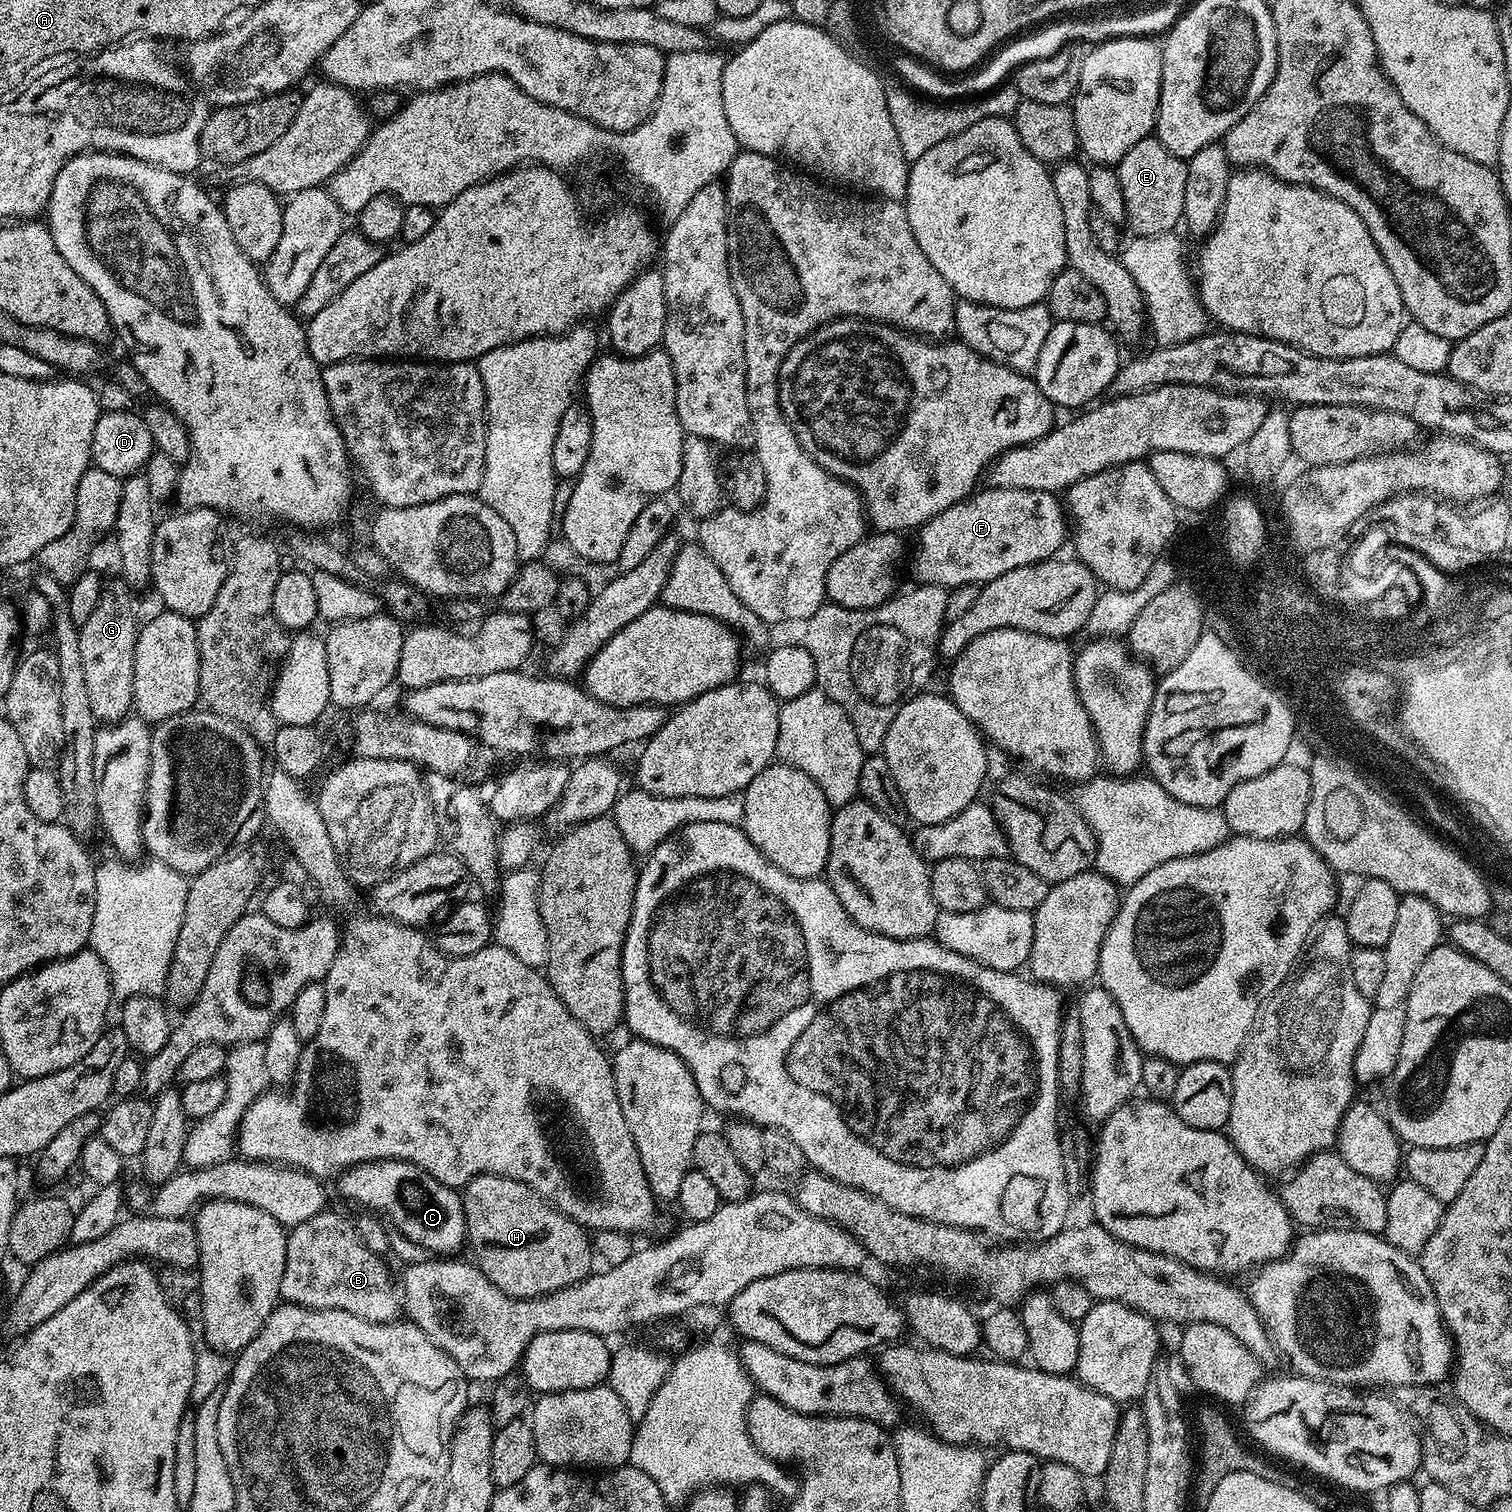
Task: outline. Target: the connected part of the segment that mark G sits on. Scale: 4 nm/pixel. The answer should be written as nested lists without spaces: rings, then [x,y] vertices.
[[[116,578],[113,584],[105,583],[99,602],[86,622],[79,625],[78,646],[86,673],[86,687],[90,693],[90,710],[94,710],[97,721],[104,726],[117,724],[133,711],[134,646],[138,619],[132,596],[133,589],[123,579]]]

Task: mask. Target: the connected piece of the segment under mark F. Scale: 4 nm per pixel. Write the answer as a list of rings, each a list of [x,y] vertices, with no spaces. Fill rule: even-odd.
[[[984,486],[972,495],[955,501],[949,508],[939,509],[919,525],[916,534],[916,549],[910,552],[912,572],[916,575],[915,583],[937,584],[940,588],[951,590],[963,584],[988,584],[998,578],[998,574],[1006,574],[1006,570],[1053,559],[1064,540],[1066,544],[1069,539],[1070,524],[1066,519],[1065,505],[1055,492]]]

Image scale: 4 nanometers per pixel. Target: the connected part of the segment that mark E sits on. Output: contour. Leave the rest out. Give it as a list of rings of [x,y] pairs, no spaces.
[[[1155,135],[1142,138],[1142,142],[1126,150],[1115,170],[1118,182],[1122,182],[1122,198],[1126,198],[1126,224],[1135,235],[1166,234],[1183,221],[1187,169],[1187,163],[1170,154]]]

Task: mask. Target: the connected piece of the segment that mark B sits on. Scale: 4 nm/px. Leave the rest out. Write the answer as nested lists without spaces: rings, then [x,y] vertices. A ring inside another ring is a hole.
[[[325,1210],[288,1232],[280,1300],[318,1310],[346,1310],[346,1314],[388,1324],[401,1315],[402,1296],[380,1260],[381,1253],[362,1246],[351,1219]]]

